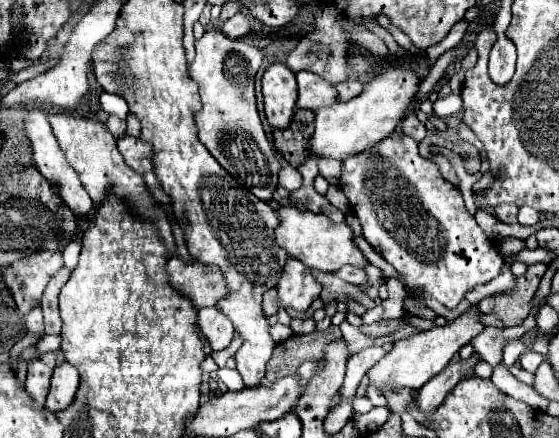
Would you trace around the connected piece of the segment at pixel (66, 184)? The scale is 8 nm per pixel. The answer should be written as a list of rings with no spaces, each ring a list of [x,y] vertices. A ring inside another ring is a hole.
[[[30,108],[26,118],[24,118],[24,124],[26,124],[26,134],[32,142],[32,148],[34,148],[34,164],[36,168],[42,172],[42,176],[54,184],[54,188],[58,190],[60,198],[64,198],[64,204],[70,206],[76,214],[88,214],[90,208],[94,208],[88,192],[84,190],[80,178],[76,178],[76,172],[72,170],[72,166],[68,166],[68,160],[64,158],[64,152],[60,152],[60,146],[52,134],[52,128],[50,128],[50,122],[48,118],[42,114],[40,108]]]

